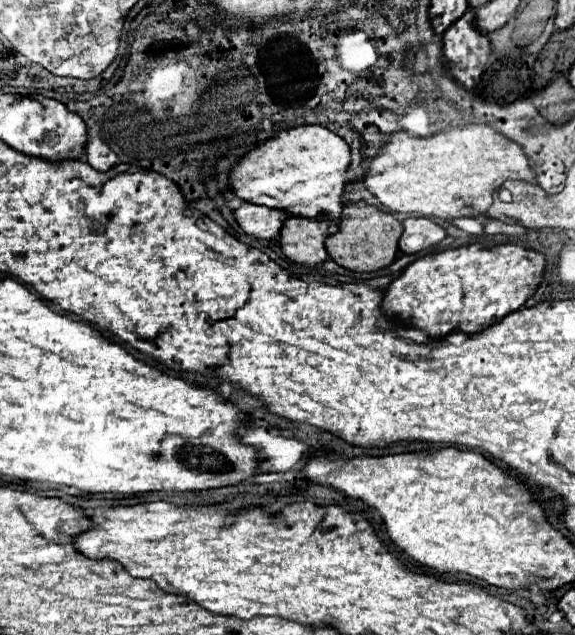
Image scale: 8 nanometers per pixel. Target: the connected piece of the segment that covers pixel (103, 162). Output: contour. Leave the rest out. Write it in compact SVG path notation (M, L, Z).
M90 137L86 143L86 161L98 171L108 171L118 161L118 157L100 137Z

